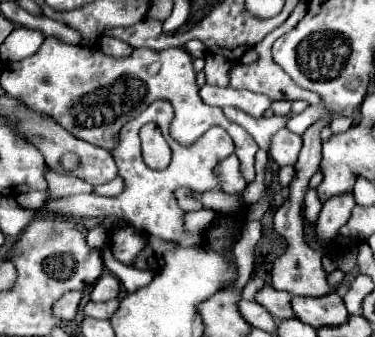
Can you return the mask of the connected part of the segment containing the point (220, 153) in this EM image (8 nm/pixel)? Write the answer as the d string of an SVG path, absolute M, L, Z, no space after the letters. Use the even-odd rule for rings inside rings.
M154 101L146 111L142 111L136 119L132 119L130 123L126 123L122 127L120 141L112 149L112 157L116 157L120 177L124 179L124 191L120 195L100 197L100 195L92 195L92 193L90 195L82 193L82 195L64 197L64 199L52 199L46 205L46 209L56 211L56 213L64 213L64 215L82 215L82 217L96 217L96 219L124 217L124 219L130 219L130 223L140 231L152 233L152 235L168 239L168 241L178 241L184 247L190 247L190 245L196 247L198 241L184 227L182 209L178 209L174 191L180 187L186 187L192 191L214 191L214 189L218 189L220 185L218 185L218 175L216 175L214 167L220 161L224 161L230 153L234 153L234 143L222 127L210 127L210 131L206 131L194 145L184 147L170 137L168 125L170 125L170 103L168 101ZM150 121L160 127L164 139L168 141L168 145L172 149L172 163L162 171L154 171L154 169L146 167L142 163L142 157L140 157L138 131L142 125L146 125Z

